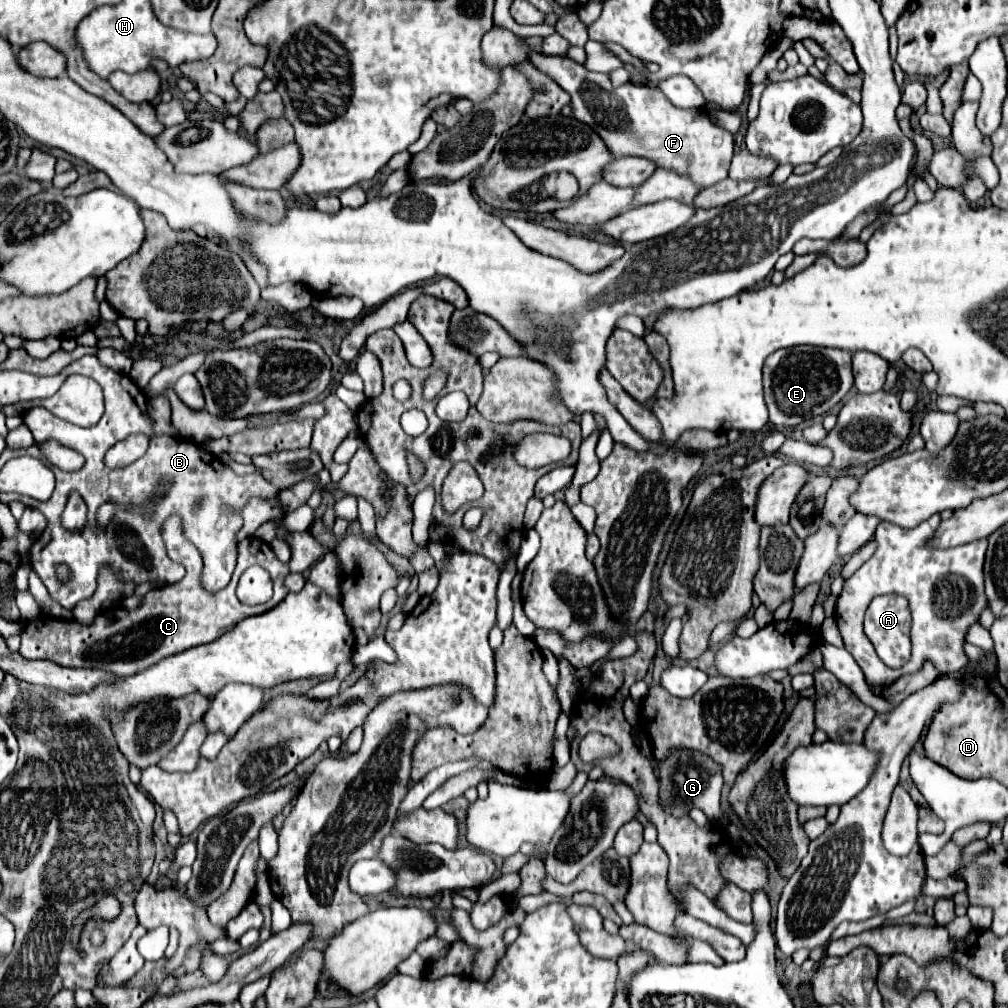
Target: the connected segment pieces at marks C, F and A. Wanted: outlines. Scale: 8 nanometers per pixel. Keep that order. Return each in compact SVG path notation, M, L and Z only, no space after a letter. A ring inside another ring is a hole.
M171 516L163 522L161 536L167 548L167 556L179 564L185 566L187 574L181 582L175 582L171 586L171 596L143 596L141 604L133 610L127 610L123 606L109 608L97 614L95 622L91 626L83 626L75 620L63 620L63 618L47 618L39 616L33 622L27 622L23 634L21 634L21 650L19 654L29 660L51 660L59 666L67 668L97 668L105 672L113 672L117 676L133 676L137 672L143 672L157 664L159 660L179 654L183 650L189 650L193 646L209 644L217 638L221 638L225 632L233 630L237 622L249 616L263 614L271 608L275 608L285 596L285 578L289 574L287 564L279 562L275 554L271 552L271 546L257 538L247 536L239 542L239 558L232 576L232 581L223 588L223 592L209 596L199 582L202 574L203 560L199 556L199 550L191 540L187 540L183 532L183 522L179 516ZM247 566L261 566L271 574L271 580L275 584L275 594L269 602L261 606L247 606L239 602L236 596L236 588L239 578Z
M531 52L531 62L547 72L571 96L573 116L589 124L605 140L615 156L641 156L653 160L659 168L691 176L701 188L727 178L733 158L733 134L717 126L705 110L679 110L657 88L625 82L613 86L609 74L591 72L571 58L545 56Z
M887 594L887 596L873 598L867 612L865 612L865 634L871 636L871 644L875 646L879 658L891 668L903 666L911 656L909 624L911 624L909 606L907 606L907 600L903 596Z

